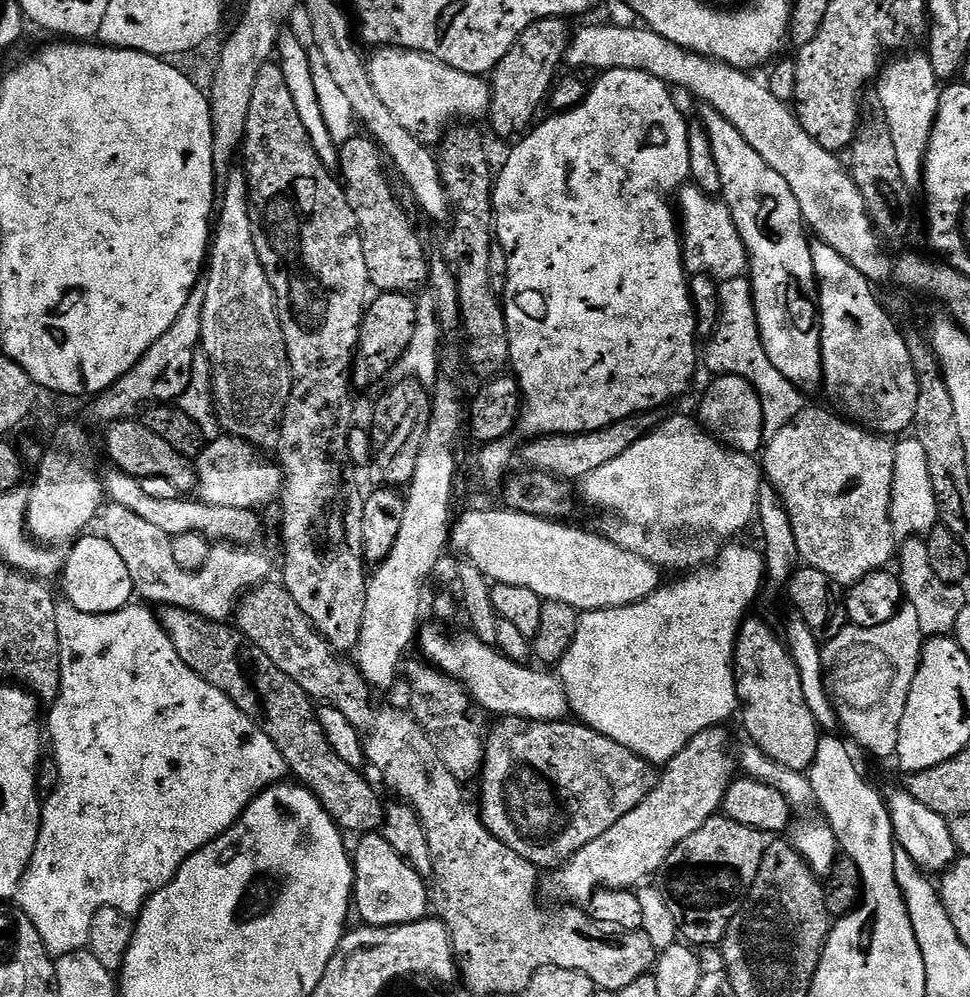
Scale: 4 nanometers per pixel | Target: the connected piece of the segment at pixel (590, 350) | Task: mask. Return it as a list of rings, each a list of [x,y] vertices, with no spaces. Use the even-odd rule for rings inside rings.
[[[619,68],[618,70],[601,72],[595,79],[596,85],[593,83],[591,87],[589,87],[588,96],[577,108],[569,112],[557,112],[549,115],[549,120],[542,121],[543,119],[541,119],[539,123],[519,141],[521,144],[509,154],[501,172],[499,169],[493,185],[492,207],[494,228],[498,233],[499,247],[503,248],[505,255],[508,256],[508,281],[506,282],[502,303],[504,305],[506,326],[508,327],[508,337],[510,338],[510,368],[517,382],[520,383],[520,395],[523,404],[518,432],[519,435],[524,435],[524,438],[577,436],[579,432],[593,432],[599,428],[610,426],[614,422],[618,422],[627,416],[639,416],[642,412],[660,410],[660,407],[662,407],[667,400],[678,399],[679,396],[691,386],[692,375],[696,372],[696,364],[698,368],[698,348],[696,352],[698,337],[696,334],[695,310],[692,307],[692,298],[689,292],[690,276],[689,273],[684,270],[684,249],[682,247],[682,237],[678,227],[678,216],[674,211],[673,205],[672,208],[668,205],[668,195],[670,195],[672,191],[673,195],[677,190],[685,187],[690,180],[690,146],[688,145],[689,121],[687,119],[684,120],[683,114],[680,113],[679,106],[672,101],[672,95],[674,95],[673,89],[650,74],[639,72],[638,70],[622,70]]]

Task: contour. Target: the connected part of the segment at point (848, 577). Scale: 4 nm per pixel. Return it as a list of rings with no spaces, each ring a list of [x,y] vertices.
[[[809,407],[800,413],[795,420],[792,420],[782,430],[778,430],[767,441],[766,447],[763,449],[762,472],[766,477],[767,483],[776,488],[777,493],[781,496],[782,502],[785,503],[786,510],[789,512],[790,522],[793,523],[794,537],[797,539],[798,554],[800,560],[805,565],[814,570],[822,570],[822,574],[830,574],[830,578],[834,578],[834,582],[838,582],[842,586],[851,586],[862,582],[862,578],[866,578],[871,572],[879,572],[889,567],[888,563],[893,563],[894,557],[898,552],[898,541],[896,532],[892,528],[892,483],[894,482],[894,454],[896,449],[891,439],[885,438],[883,435],[877,434],[869,429],[861,428],[855,422],[849,422],[847,419],[841,418],[835,411],[823,412],[820,408]]]

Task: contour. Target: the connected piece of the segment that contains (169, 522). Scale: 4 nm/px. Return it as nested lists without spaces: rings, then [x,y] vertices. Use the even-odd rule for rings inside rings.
[[[119,470],[103,473],[102,483],[104,495],[111,503],[126,506],[128,510],[134,510],[138,518],[145,522],[151,522],[155,528],[162,530],[167,536],[181,536],[197,532],[202,534],[210,542],[227,542],[248,546],[253,543],[260,524],[256,521],[257,513],[250,508],[227,508],[226,506],[210,506],[199,498],[179,499],[155,499],[147,495],[143,490],[141,477],[131,476]]]

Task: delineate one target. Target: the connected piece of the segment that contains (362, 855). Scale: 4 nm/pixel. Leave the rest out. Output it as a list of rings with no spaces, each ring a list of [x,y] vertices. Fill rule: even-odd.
[[[361,835],[354,844],[354,859],[352,871],[354,873],[354,912],[361,916],[363,923],[369,928],[389,928],[399,924],[409,924],[425,919],[430,912],[430,888],[425,877],[419,876],[390,846],[390,842],[384,840],[383,835]]]

